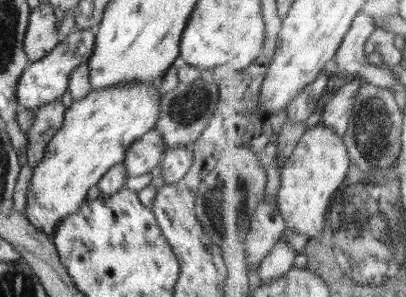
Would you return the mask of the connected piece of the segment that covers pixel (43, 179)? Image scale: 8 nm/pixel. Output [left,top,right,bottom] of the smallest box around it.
[24,81,161,239]

